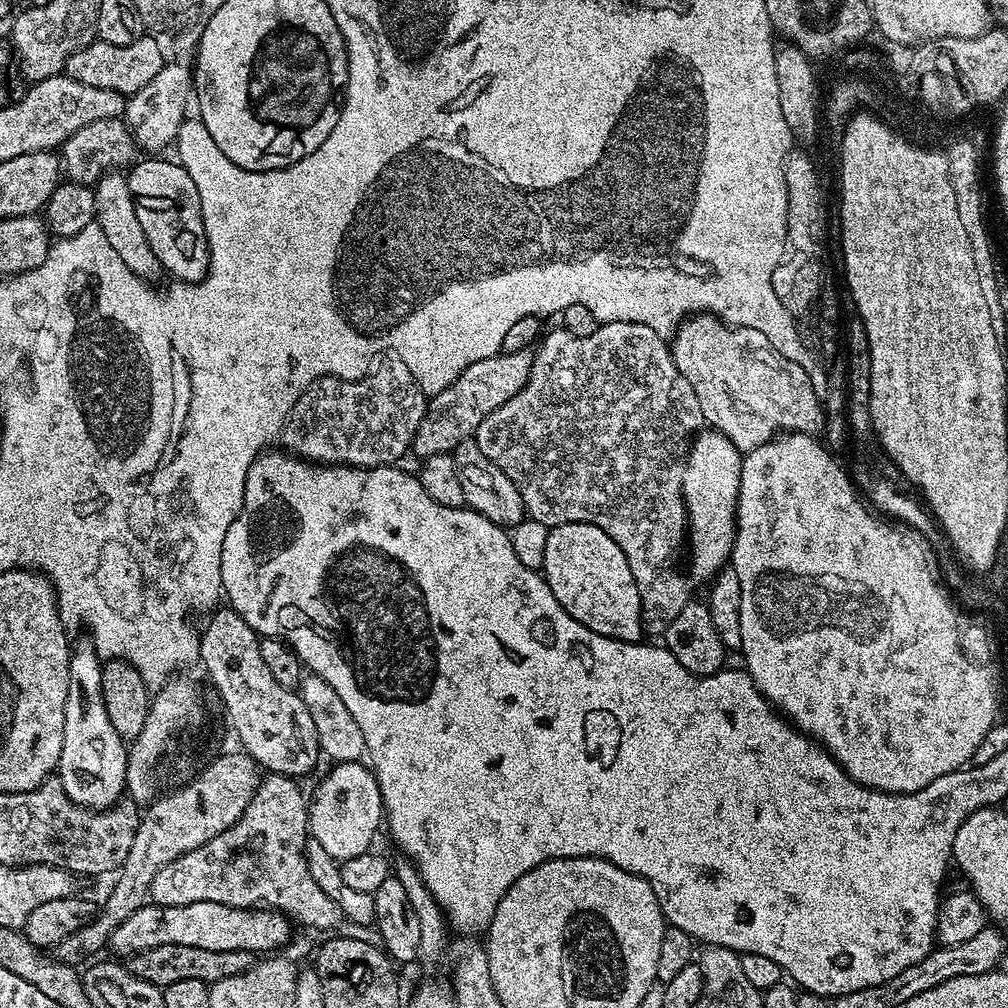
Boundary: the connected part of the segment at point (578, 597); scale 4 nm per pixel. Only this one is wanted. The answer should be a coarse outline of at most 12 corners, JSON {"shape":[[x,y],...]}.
{"shape":[[557,524],[544,581],[582,626],[645,635],[626,554],[598,526]]}

